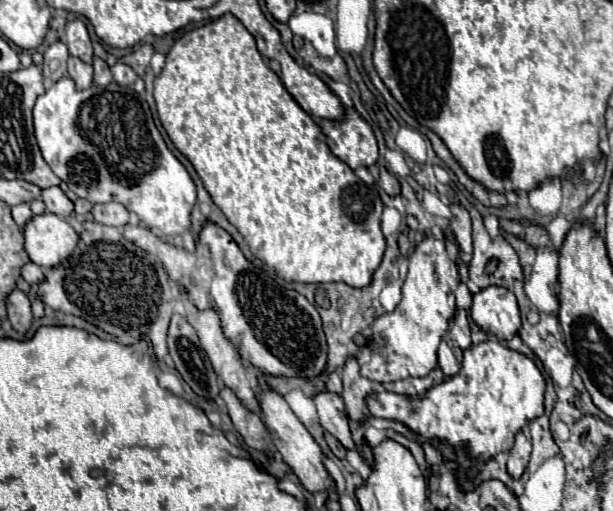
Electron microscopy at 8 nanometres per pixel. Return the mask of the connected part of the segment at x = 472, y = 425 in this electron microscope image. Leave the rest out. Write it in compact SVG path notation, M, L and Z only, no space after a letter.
M488 339L464 351L460 379L448 377L422 397L406 397L380 389L370 393L366 403L374 417L404 423L424 439L438 439L470 453L478 461L488 461L498 453L508 453L516 433L544 413L544 389L546 381L532 359L500 345L496 339Z

